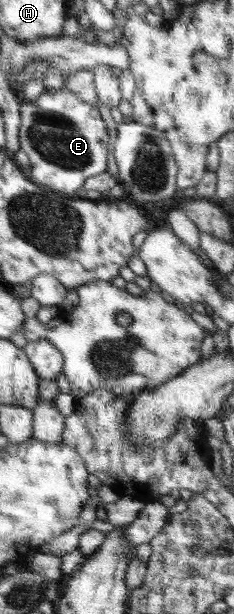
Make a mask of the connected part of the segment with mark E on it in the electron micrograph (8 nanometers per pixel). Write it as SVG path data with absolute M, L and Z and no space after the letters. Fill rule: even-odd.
M46 88L37 100L23 100L20 97L21 123L19 126L19 149L26 152L30 165L27 175L35 183L74 195L88 178L107 173L108 129L96 105L88 104L71 90Z

